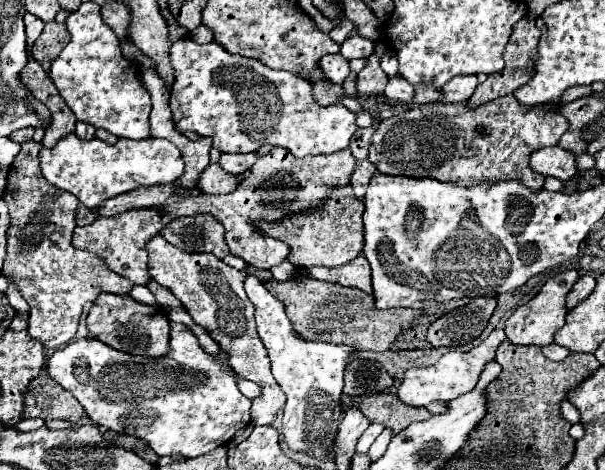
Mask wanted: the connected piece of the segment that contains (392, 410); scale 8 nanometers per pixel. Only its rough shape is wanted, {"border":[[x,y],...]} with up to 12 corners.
{"border":[[391,392],[355,396],[369,422],[399,434],[431,416]]}

